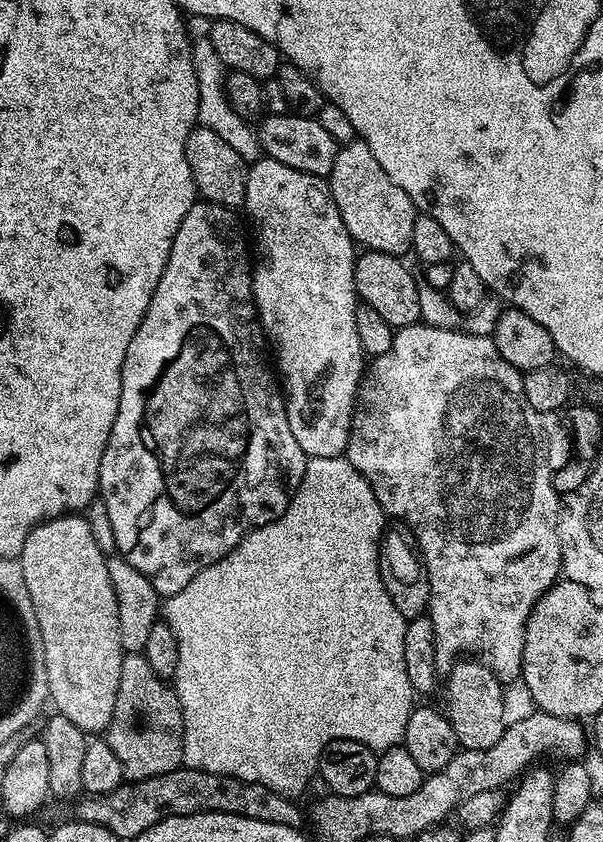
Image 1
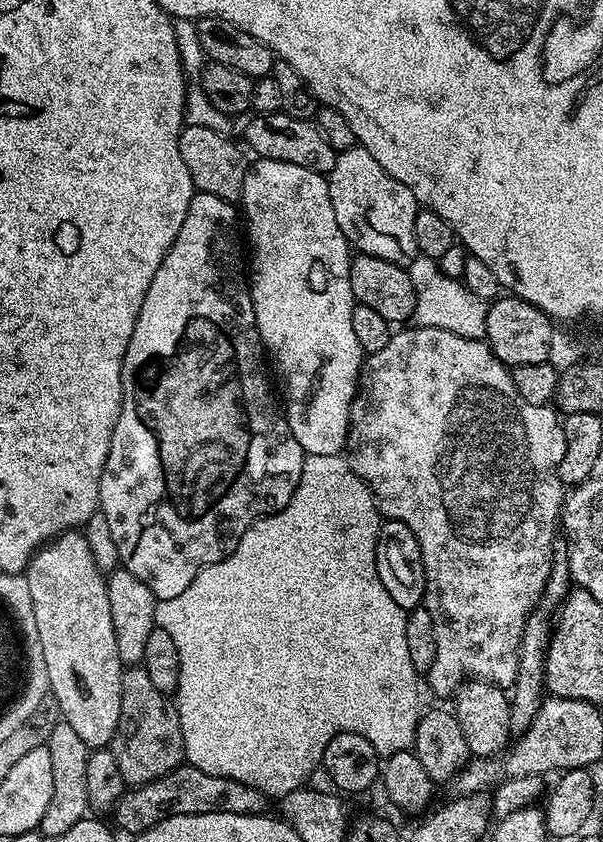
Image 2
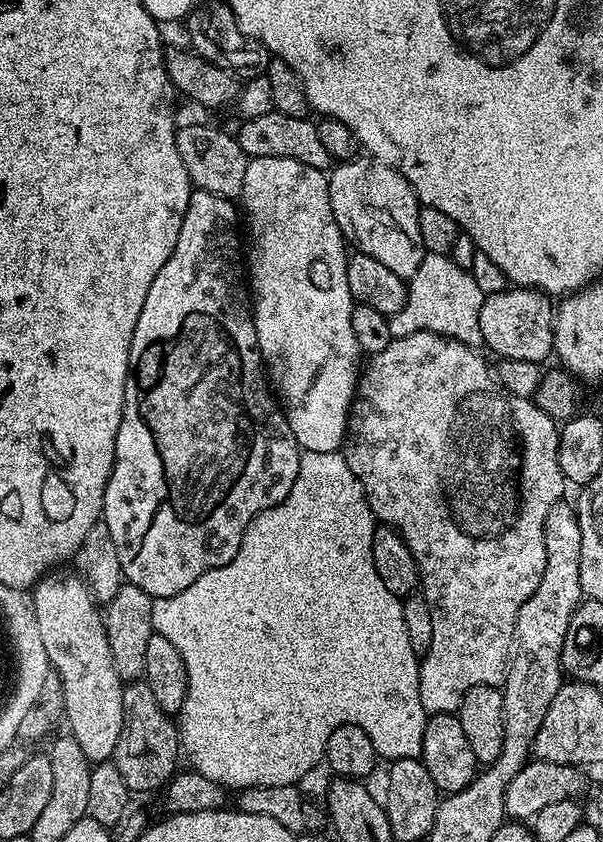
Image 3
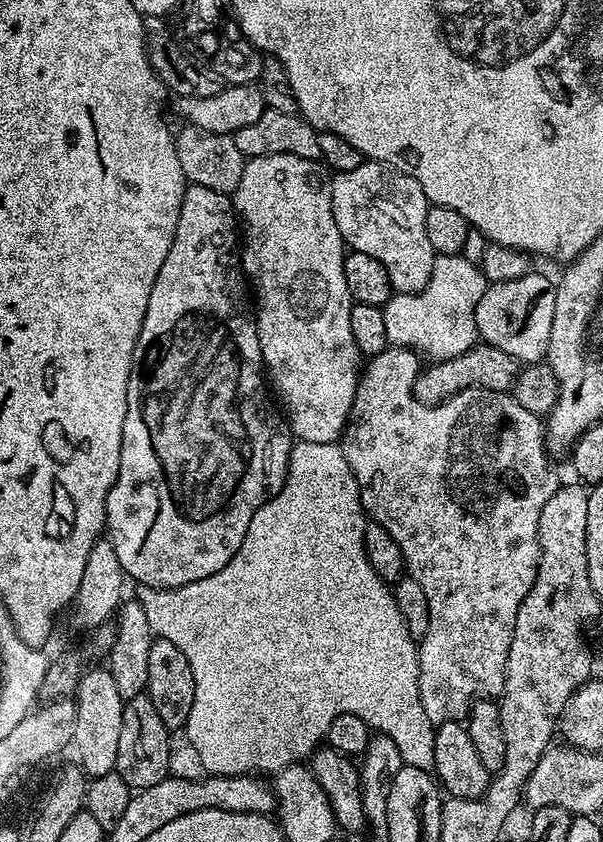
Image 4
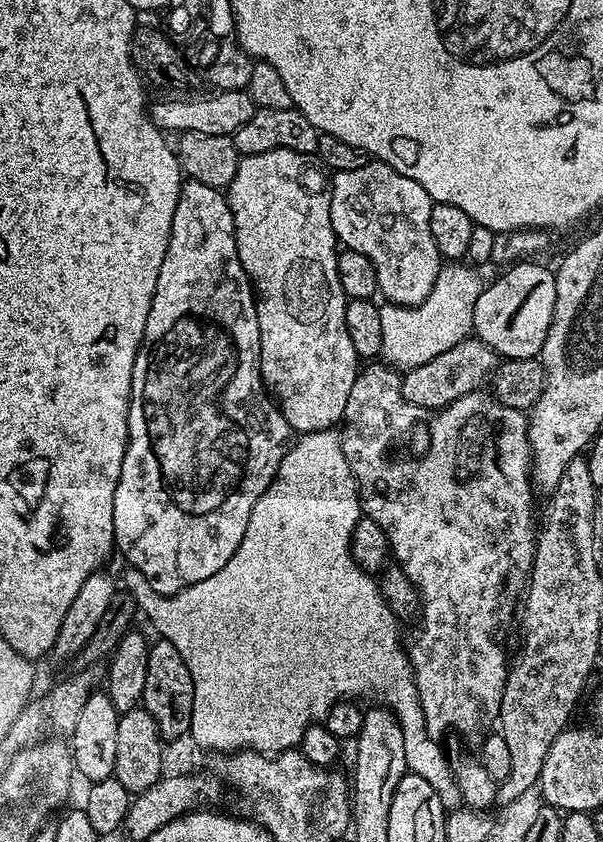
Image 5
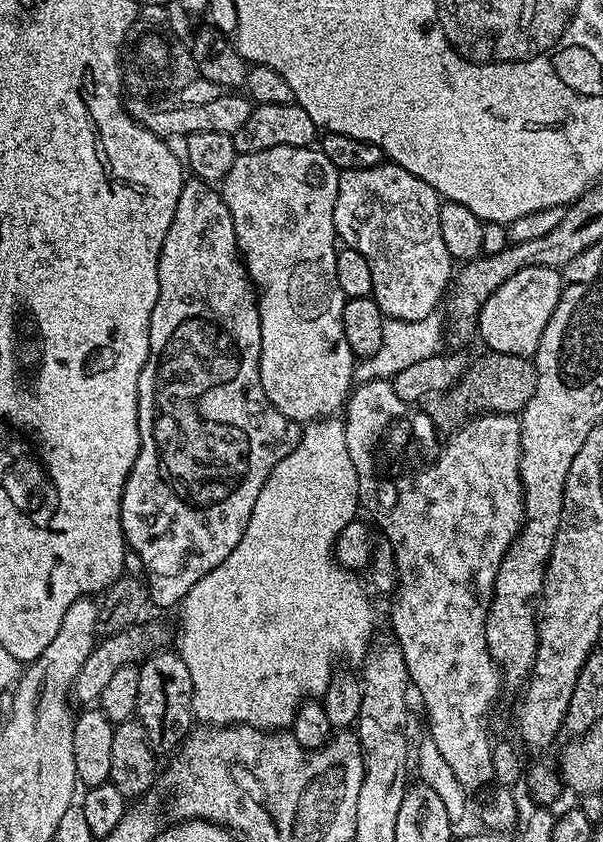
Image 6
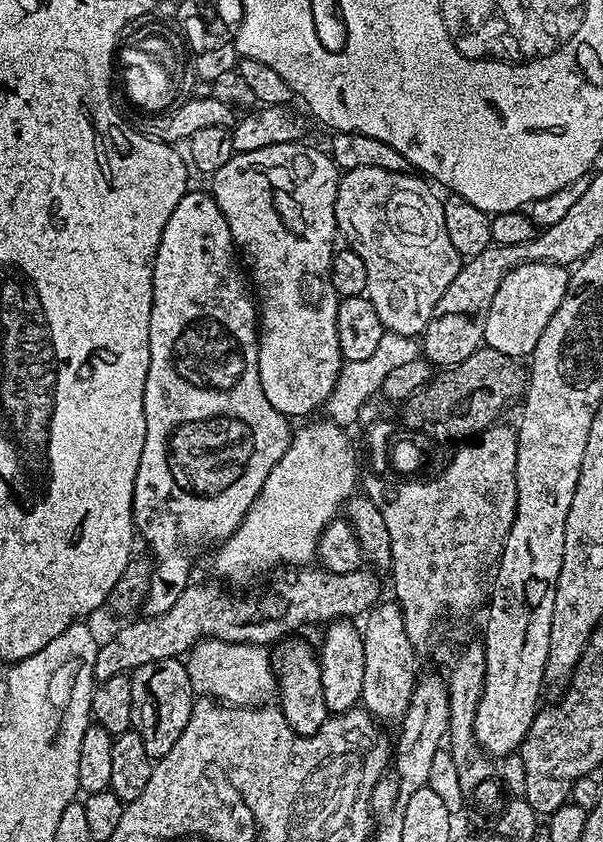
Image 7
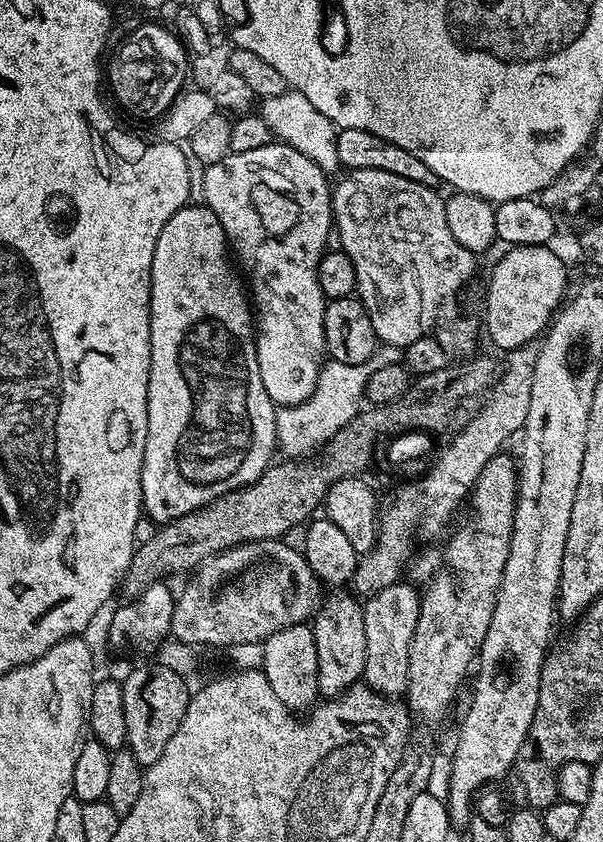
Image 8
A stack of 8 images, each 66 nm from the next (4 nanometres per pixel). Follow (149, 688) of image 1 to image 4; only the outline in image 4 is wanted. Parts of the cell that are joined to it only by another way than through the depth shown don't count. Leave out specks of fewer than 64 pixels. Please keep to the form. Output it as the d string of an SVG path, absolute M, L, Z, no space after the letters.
M141 694L126 701L122 710L122 734L118 737L118 758L114 769L133 790L158 786L158 782L167 780L168 767L172 764L172 744L168 741L170 730L158 718L154 702L147 694Z

